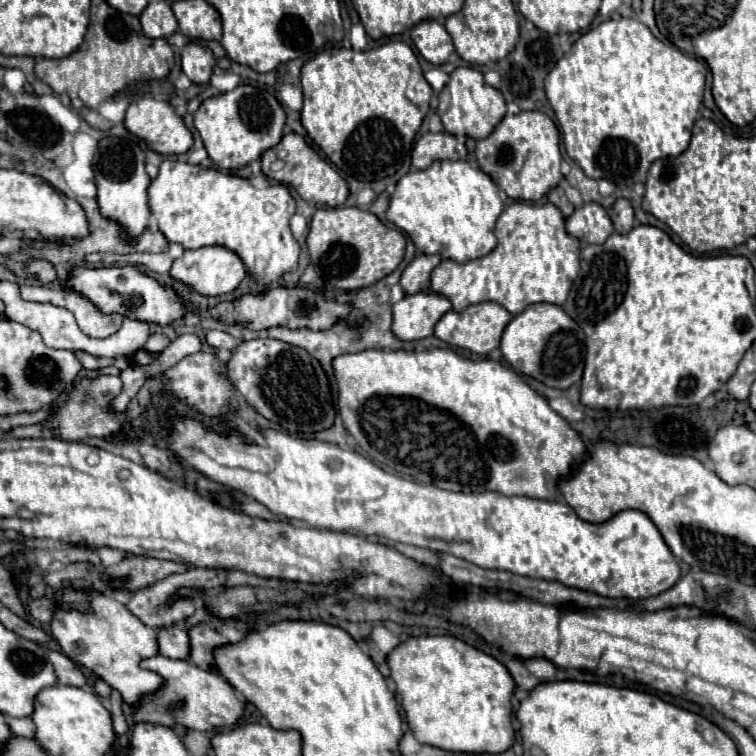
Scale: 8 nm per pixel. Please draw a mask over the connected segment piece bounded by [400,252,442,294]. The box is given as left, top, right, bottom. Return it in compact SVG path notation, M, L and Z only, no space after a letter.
M416 254L416 258L406 266L406 270L402 272L400 278L400 286L406 294L414 294L420 290L428 290L430 288L430 272L434 270L434 266L442 260L440 254Z

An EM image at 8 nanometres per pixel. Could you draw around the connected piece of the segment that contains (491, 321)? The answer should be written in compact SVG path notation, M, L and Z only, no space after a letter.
M480 302L478 306L470 306L464 312L454 312L454 310L446 312L438 320L438 324L434 328L434 334L440 340L448 342L450 346L460 346L460 348L466 348L470 352L476 352L476 354L486 356L494 348L498 348L500 336L502 336L506 324L510 322L510 318L512 318L512 314L506 308L502 308L500 304L496 304L496 302Z

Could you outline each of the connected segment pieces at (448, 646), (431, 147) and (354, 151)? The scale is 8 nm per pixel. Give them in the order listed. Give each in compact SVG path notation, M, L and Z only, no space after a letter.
M408 636L388 654L388 666L390 678L394 680L396 692L402 700L406 722L418 742L466 754L498 754L512 746L514 728L510 720L510 696L514 680L496 658L454 636Z
M426 132L422 134L412 150L412 166L428 168L434 160L458 160L456 154L456 136L448 132Z
M394 40L370 54L328 48L302 66L300 82L304 90L302 126L344 174L358 180L380 180L402 166L432 96L414 50Z

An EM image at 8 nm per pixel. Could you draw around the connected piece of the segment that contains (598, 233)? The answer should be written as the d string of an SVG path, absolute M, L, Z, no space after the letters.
M598 202L582 204L566 220L566 232L582 244L602 244L614 232L608 212Z

